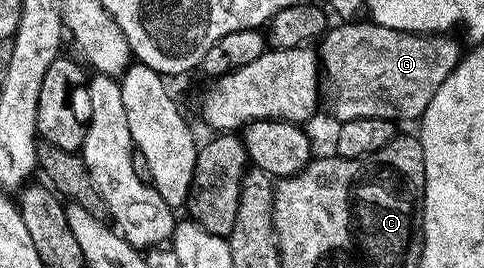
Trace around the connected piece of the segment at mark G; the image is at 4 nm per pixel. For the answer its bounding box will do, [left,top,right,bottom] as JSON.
[322,21,459,121]

